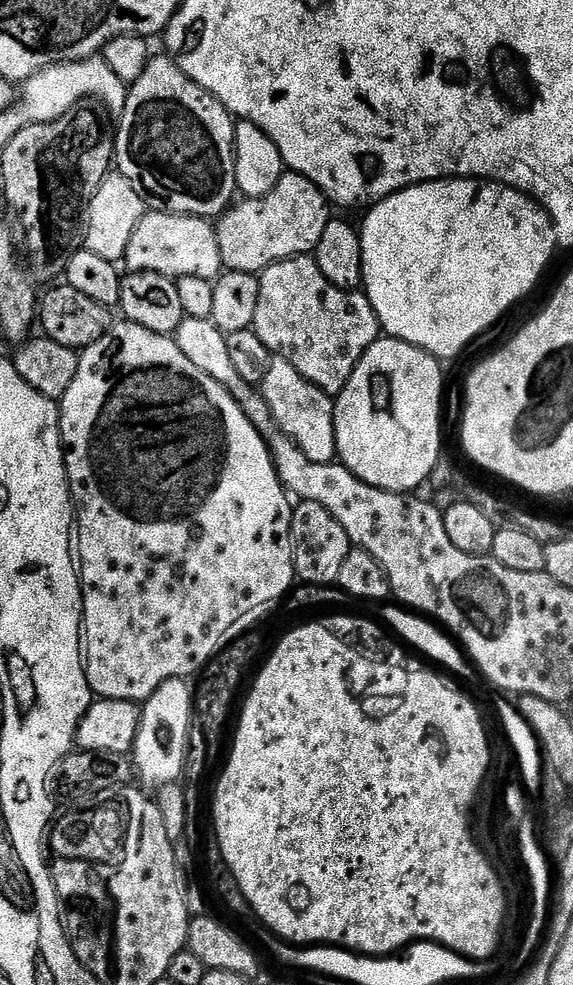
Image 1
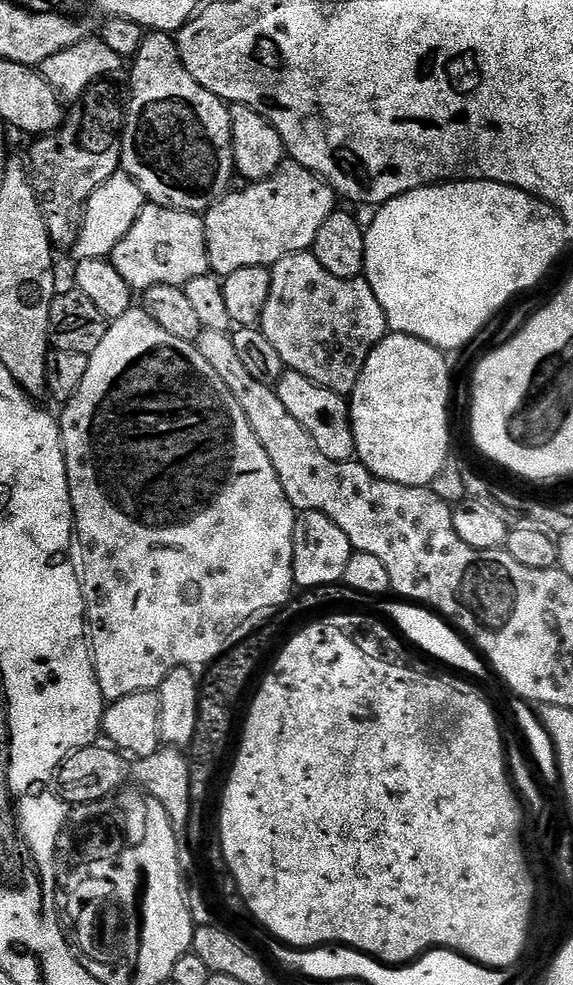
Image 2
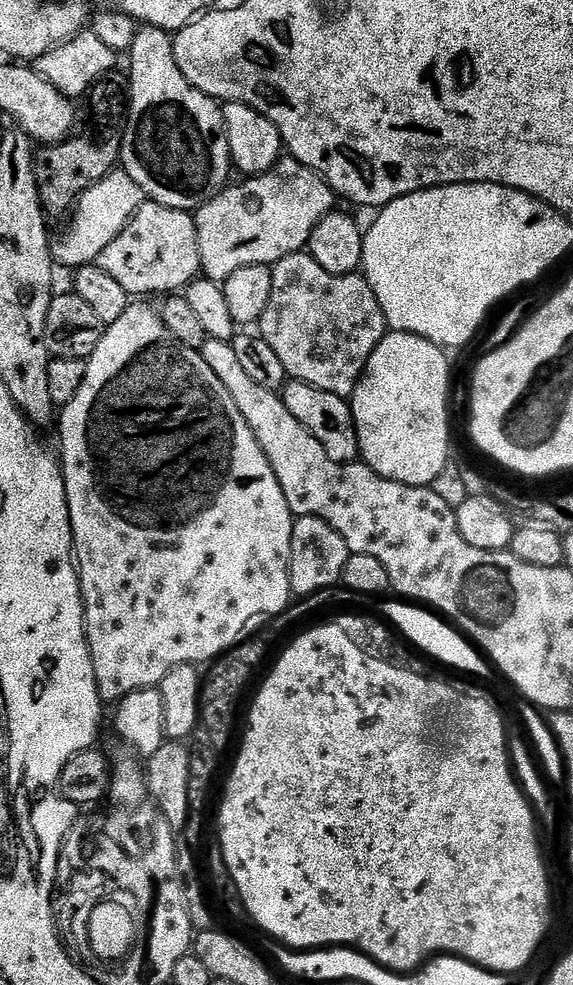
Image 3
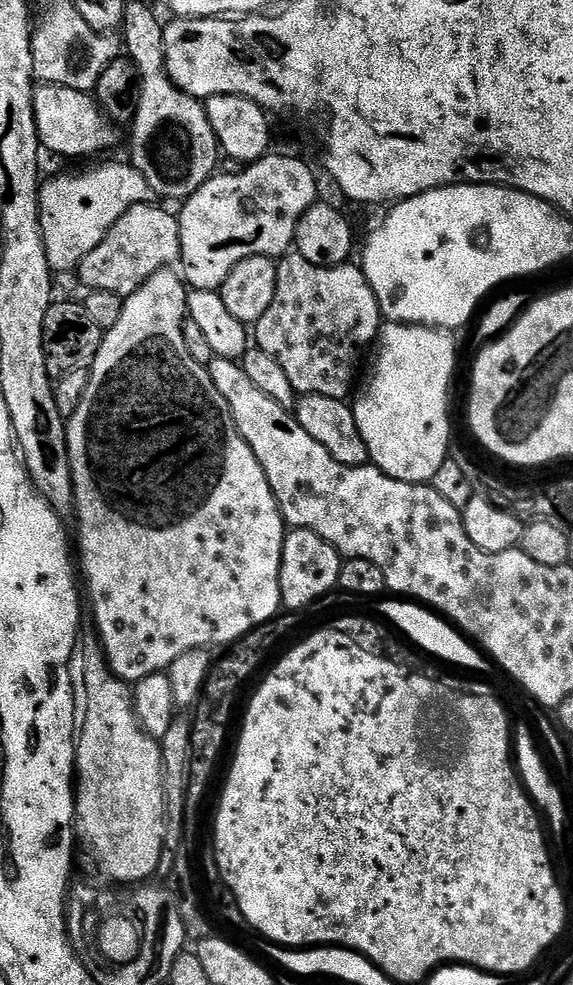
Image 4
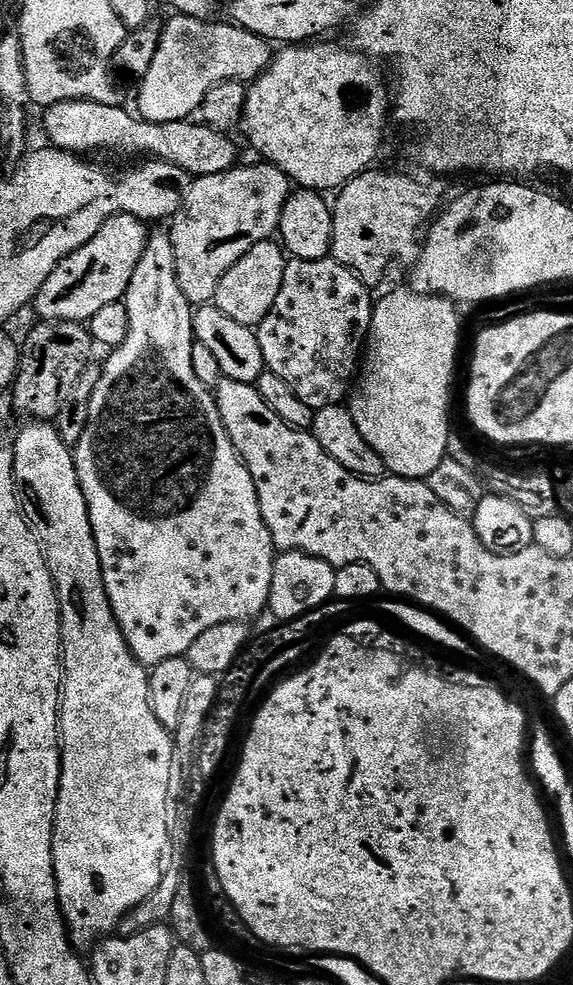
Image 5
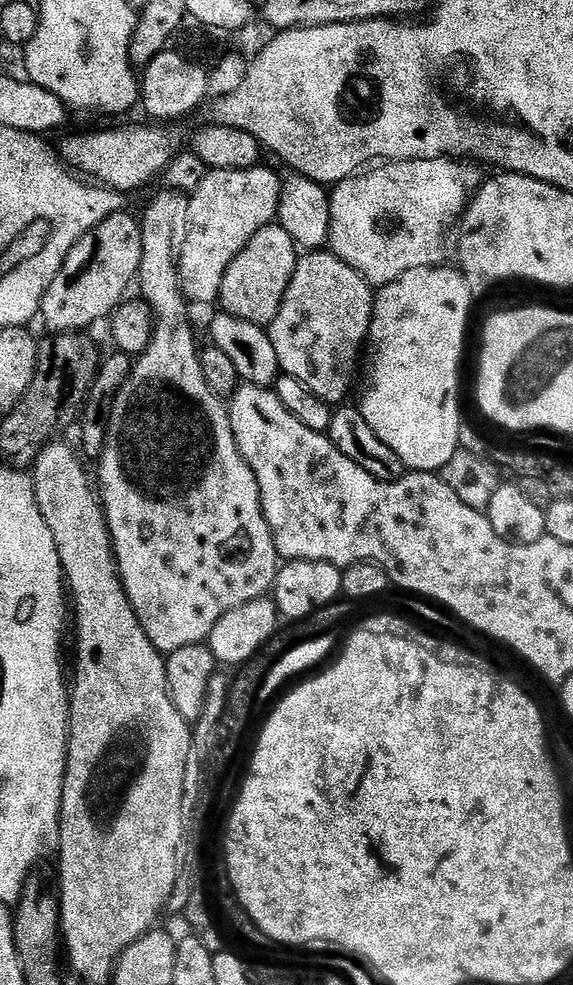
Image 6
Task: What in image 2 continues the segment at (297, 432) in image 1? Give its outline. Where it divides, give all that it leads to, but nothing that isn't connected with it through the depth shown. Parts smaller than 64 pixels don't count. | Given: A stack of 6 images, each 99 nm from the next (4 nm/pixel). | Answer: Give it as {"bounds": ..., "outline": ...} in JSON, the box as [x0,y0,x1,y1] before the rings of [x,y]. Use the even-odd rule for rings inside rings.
{"bounds":[274,371,356,462],"outline":[[[285,371],[274,387],[282,406],[286,406],[286,410],[300,423],[302,430],[306,430],[306,434],[310,434],[314,446],[322,454],[326,454],[326,458],[345,462],[353,459],[356,443],[352,434],[350,404],[345,397],[310,382],[310,378],[306,378],[302,374],[290,371]]]}

